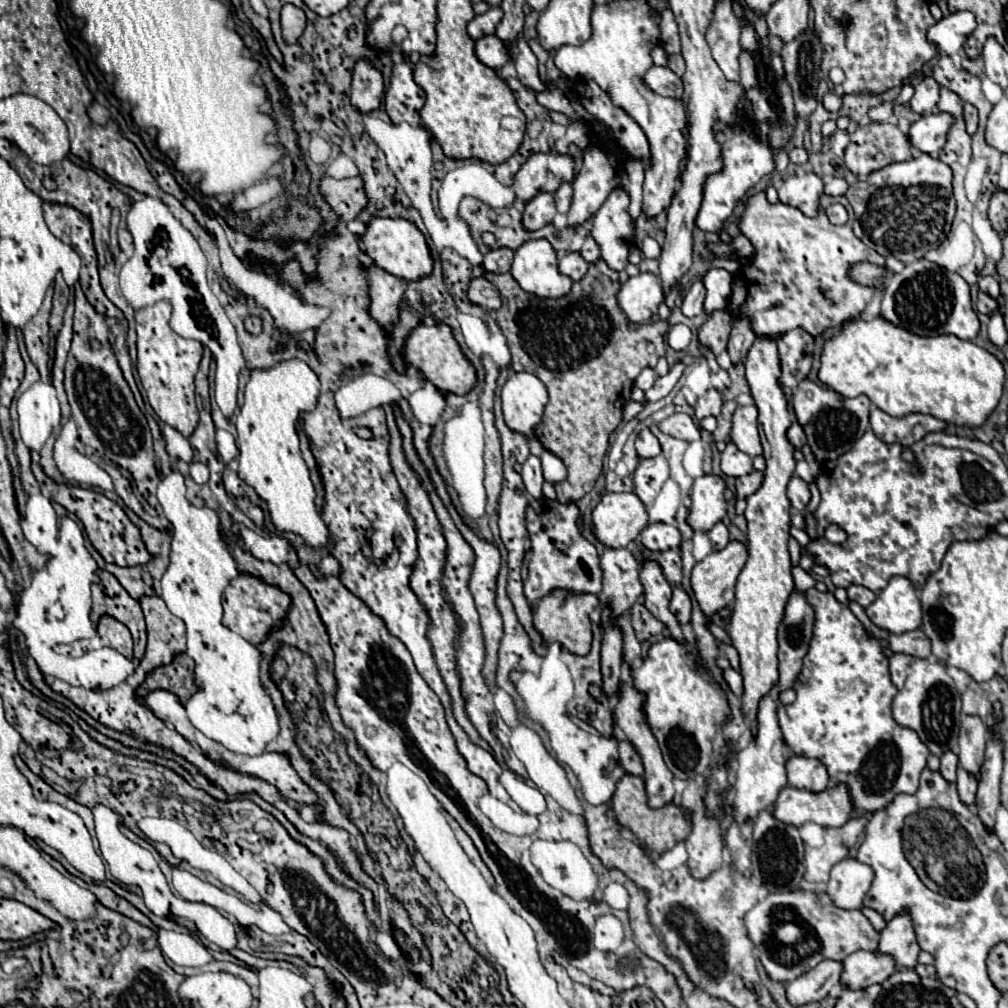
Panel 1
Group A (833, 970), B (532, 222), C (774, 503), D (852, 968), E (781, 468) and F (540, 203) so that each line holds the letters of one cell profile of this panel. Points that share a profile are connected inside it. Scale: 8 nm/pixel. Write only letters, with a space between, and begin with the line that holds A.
A
B F
C E
D

